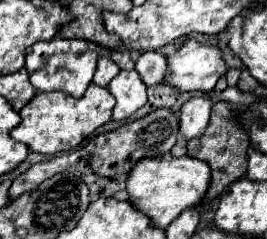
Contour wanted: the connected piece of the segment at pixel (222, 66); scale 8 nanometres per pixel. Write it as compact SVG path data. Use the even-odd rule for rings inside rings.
M196 39L174 49L168 55L168 67L170 73L166 77L166 85L180 91L212 91L216 81L230 69L218 43L202 45Z

